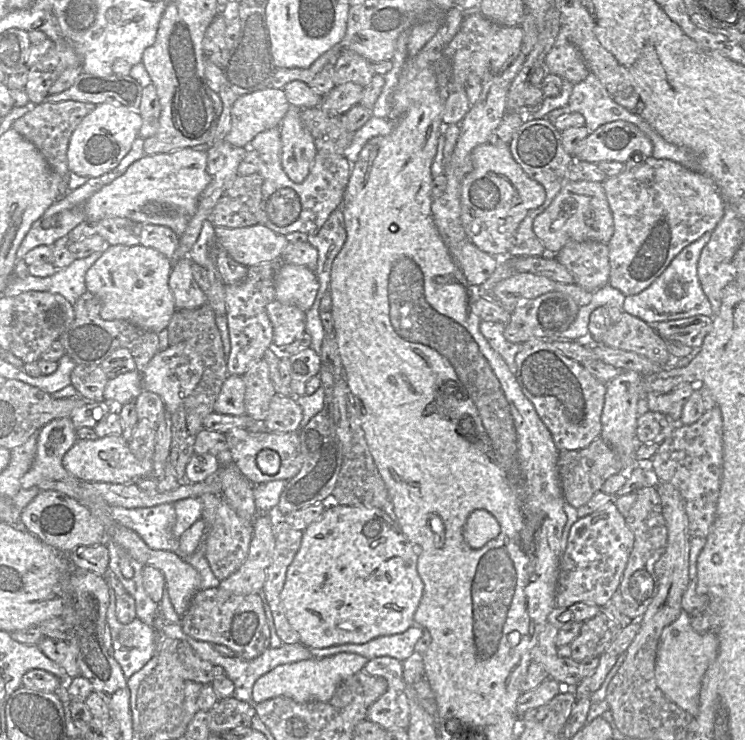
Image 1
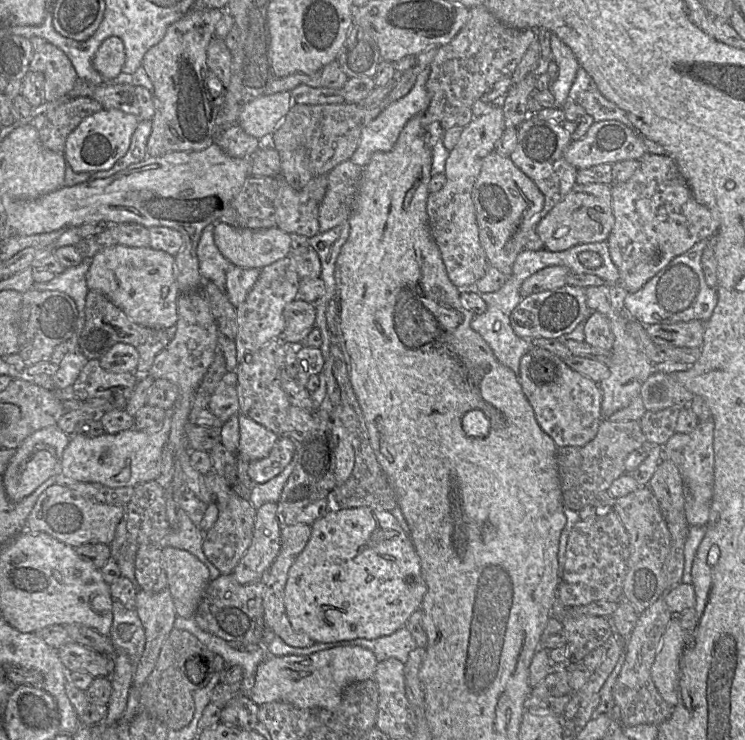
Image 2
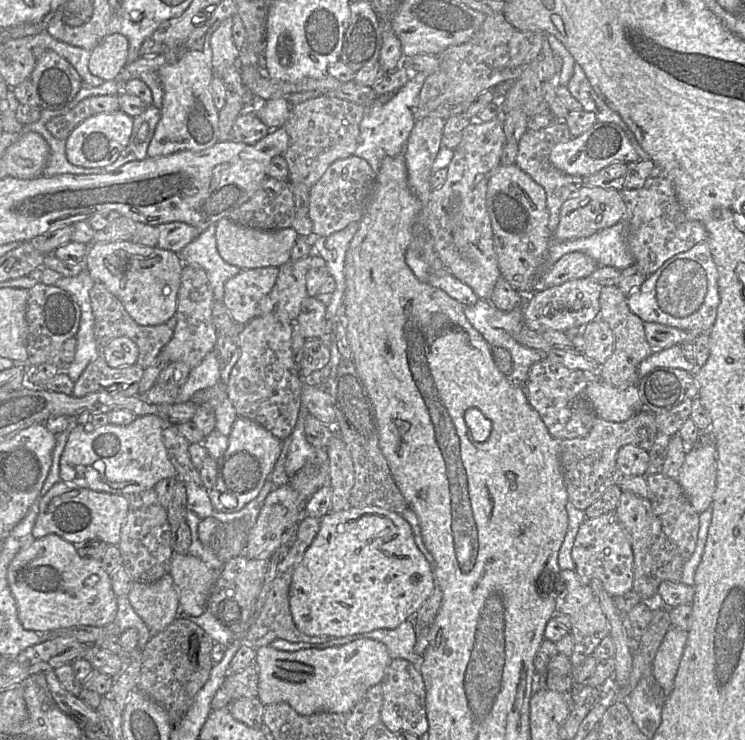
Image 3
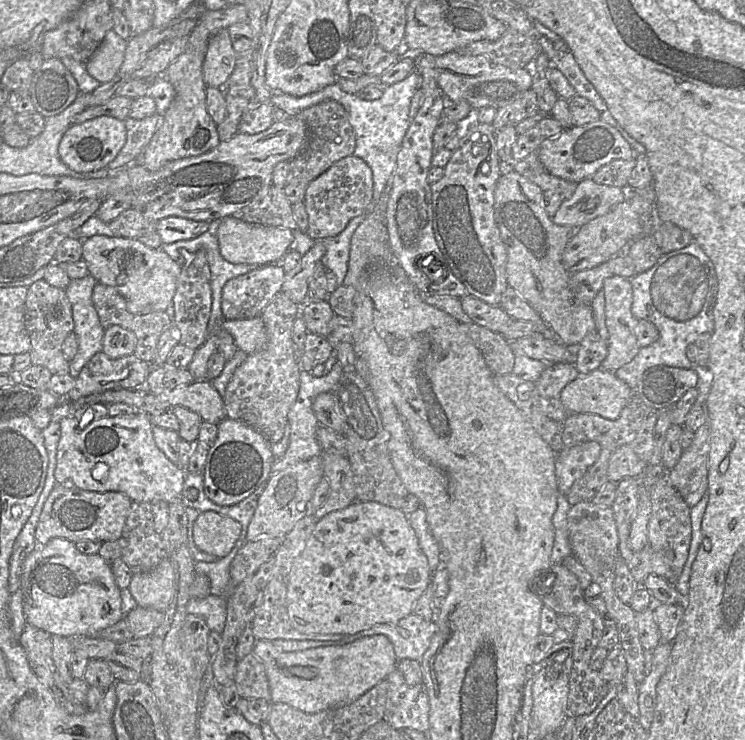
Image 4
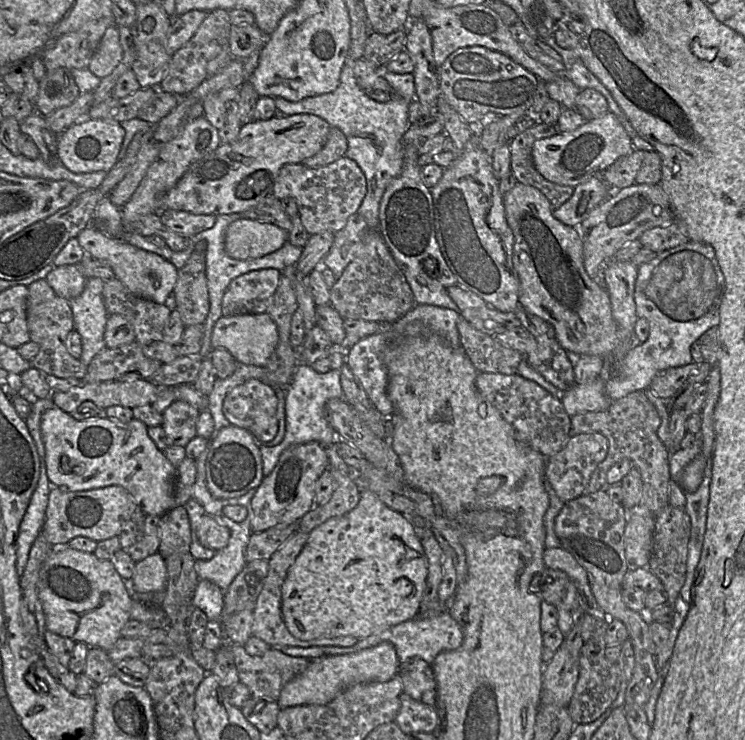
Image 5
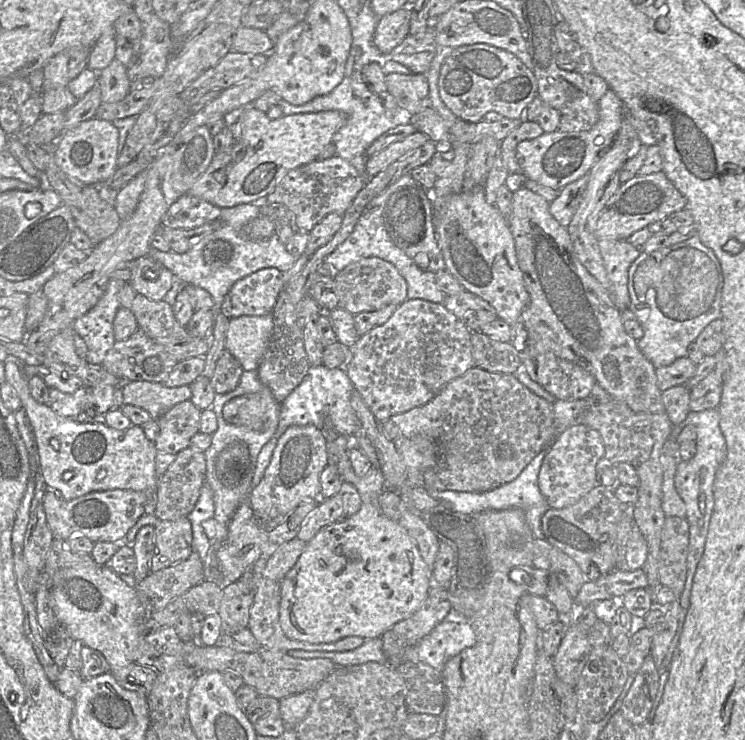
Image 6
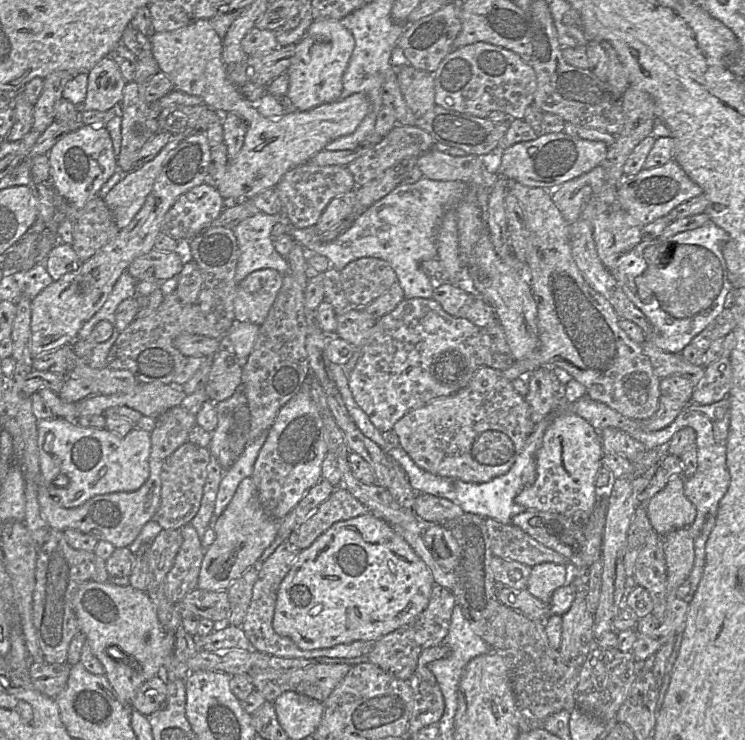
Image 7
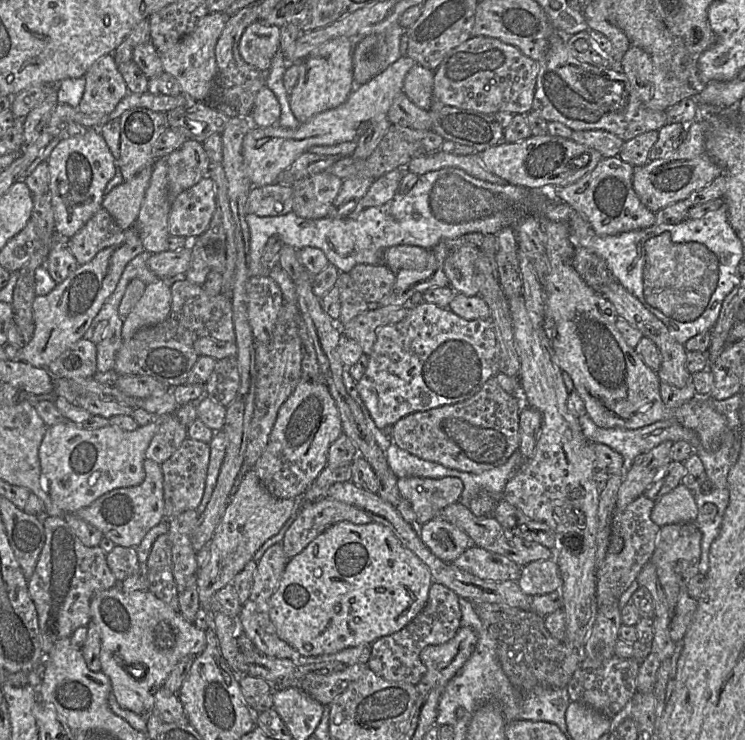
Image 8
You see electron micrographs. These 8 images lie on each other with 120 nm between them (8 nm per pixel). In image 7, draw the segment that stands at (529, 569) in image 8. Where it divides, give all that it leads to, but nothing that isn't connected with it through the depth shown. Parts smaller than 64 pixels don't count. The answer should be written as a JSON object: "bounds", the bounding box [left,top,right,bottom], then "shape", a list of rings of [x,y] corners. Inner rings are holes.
{"bounds":[526,562,571,604],"shape":[[[542,562],[532,566],[526,589],[534,597],[548,604],[553,592],[564,586],[571,576],[571,570],[567,564]]]}

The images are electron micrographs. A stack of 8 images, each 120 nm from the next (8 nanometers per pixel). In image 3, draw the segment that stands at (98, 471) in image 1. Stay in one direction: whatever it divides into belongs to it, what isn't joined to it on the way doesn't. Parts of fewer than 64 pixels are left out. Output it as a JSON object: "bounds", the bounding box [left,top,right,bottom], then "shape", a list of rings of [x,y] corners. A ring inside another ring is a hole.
{"bounds":[60,351,222,497],"shape":[[[214,351],[209,352],[199,365],[192,368],[185,383],[180,387],[174,403],[191,401],[195,392],[214,386],[220,380],[222,363]],[[147,414],[136,417],[128,425],[108,423],[90,432],[77,425],[69,433],[60,458],[60,480],[80,488],[126,497],[154,488],[162,479],[178,479],[163,442],[164,423],[161,417]],[[96,461],[104,463],[104,473],[93,468]]]}

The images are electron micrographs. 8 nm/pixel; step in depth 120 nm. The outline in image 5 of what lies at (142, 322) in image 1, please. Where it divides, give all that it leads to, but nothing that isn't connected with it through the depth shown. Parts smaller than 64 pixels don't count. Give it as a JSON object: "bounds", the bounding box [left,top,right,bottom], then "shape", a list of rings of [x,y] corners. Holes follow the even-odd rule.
{"bounds":[77,225,178,304],"shape":[[[92,225],[83,229],[78,234],[77,240],[87,257],[106,261],[111,266],[115,278],[120,280],[133,295],[165,304],[173,293],[178,269],[158,254],[137,248],[120,238],[111,237]]]}

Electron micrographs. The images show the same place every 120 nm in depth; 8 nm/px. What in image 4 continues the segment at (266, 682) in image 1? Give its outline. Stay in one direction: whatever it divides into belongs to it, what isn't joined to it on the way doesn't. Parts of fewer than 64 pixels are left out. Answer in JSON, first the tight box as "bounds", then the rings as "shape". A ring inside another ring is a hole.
{"bounds":[252,635,397,714],"shape":[[[384,635],[358,639],[343,646],[283,652],[270,640],[257,640],[252,654],[264,665],[270,702],[288,704],[308,714],[351,704],[397,668],[394,647]]]}

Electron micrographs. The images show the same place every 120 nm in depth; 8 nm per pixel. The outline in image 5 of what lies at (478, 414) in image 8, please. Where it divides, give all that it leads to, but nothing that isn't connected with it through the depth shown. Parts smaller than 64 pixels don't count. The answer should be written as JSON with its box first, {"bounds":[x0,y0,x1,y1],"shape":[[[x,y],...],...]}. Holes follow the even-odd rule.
{"bounds":[475,372,571,458],"shape":[[[479,372],[475,386],[481,396],[491,403],[514,429],[516,439],[540,452],[546,458],[559,452],[570,438],[571,417],[565,411],[561,396],[555,397],[534,381],[518,374]]]}

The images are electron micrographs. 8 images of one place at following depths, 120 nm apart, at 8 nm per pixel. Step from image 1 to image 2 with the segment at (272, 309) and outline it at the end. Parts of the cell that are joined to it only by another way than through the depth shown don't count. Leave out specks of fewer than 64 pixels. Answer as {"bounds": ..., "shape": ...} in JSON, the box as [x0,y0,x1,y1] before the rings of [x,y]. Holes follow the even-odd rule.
{"bounds":[280,299,315,345],"shape":[[[295,299],[285,306],[283,316],[285,328],[280,338],[288,345],[301,345],[315,327],[315,305]]]}

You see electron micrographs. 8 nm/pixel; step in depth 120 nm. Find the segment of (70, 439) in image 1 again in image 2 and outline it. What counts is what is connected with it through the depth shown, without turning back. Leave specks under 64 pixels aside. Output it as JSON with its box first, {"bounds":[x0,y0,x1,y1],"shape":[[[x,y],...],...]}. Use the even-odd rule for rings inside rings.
{"bounds":[3,425,69,502],"shape":[[[53,425],[33,432],[21,443],[3,475],[5,492],[12,502],[29,496],[56,473],[61,475],[61,457],[69,443],[69,437],[57,425]]]}

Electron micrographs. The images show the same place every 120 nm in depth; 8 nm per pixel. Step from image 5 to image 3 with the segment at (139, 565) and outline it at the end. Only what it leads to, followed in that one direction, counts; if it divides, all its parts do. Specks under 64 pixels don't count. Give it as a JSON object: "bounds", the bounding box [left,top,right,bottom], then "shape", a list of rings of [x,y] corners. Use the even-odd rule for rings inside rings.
{"bounds":[128,573,180,635],"shape":[[[169,573],[152,583],[134,582],[128,598],[152,635],[166,629],[180,611],[178,591]]]}

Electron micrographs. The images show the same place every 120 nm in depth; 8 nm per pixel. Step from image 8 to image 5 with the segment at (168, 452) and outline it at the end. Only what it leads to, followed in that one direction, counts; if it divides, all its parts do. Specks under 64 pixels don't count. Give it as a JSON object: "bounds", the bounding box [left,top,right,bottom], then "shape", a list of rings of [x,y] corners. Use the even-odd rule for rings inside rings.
{"bounds":[161,400,199,447],"shape":[[[181,400],[174,401],[162,412],[161,426],[165,431],[168,446],[185,447],[197,436],[199,414],[198,409]]]}

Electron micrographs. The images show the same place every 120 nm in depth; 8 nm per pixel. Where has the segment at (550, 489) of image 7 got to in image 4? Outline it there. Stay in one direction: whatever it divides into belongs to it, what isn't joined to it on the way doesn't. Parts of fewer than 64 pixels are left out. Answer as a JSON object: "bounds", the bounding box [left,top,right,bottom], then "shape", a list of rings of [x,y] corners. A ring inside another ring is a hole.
{"bounds":[555,441,601,495],"shape":[[[587,441],[566,447],[557,453],[555,460],[555,474],[558,489],[561,494],[565,495],[570,490],[573,483],[582,477],[588,468],[597,461],[600,451],[601,446],[598,442]]]}

